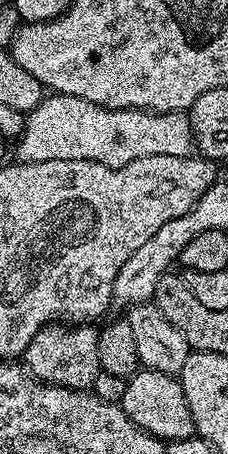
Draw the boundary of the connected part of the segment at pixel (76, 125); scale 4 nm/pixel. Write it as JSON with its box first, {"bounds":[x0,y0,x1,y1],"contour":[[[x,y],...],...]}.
{"bounds":[16,93,194,169],"contour":[[[52,93],[27,114],[24,132],[18,138],[20,146],[16,149],[16,157],[21,161],[49,161],[50,159],[86,159],[94,163],[109,165],[111,169],[121,169],[126,163],[134,163],[134,159],[142,159],[150,155],[178,155],[187,157],[193,152],[194,138],[187,116],[178,113],[149,113],[142,109],[107,109],[101,105],[90,103],[86,99],[78,99],[74,95]]]}

